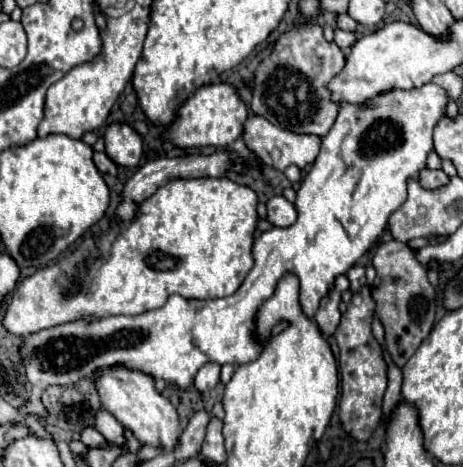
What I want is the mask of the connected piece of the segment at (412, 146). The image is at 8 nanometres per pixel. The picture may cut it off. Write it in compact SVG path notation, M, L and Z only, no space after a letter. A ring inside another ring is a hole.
M425 83L417 89L391 89L385 93L379 93L377 97L369 99L363 105L343 103L341 111L337 115L335 125L323 137L321 153L315 159L311 171L307 173L301 189L297 191L295 209L297 209L297 223L279 229L273 227L271 231L265 231L261 237L255 239L253 245L253 259L255 265L247 273L241 287L221 299L185 299L181 295L171 295L167 303L159 309L145 311L141 315L113 315L103 319L91 319L91 321L71 321L63 323L51 329L43 329L31 337L23 339L23 365L27 379L31 381L31 397L27 405L23 405L21 413L33 413L41 415L41 393L43 389L51 385L71 385L83 377L93 379L97 369L103 365L117 365L123 363L127 367L139 369L153 379L165 379L167 383L175 383L179 387L187 387L201 365L207 361L215 361L219 365L231 363L235 367L255 361L265 341L257 337L257 311L259 307L275 293L275 287L279 279L287 273L293 273L299 277L301 289L299 289L299 303L303 313L313 319L315 311L319 309L319 303L323 297L327 297L333 291L335 279L353 267L359 257L379 239L383 229L387 227L389 215L405 201L407 197L407 179L417 179L419 169L425 167L427 155L433 149L433 127L439 121L439 117L445 113L447 97L443 89L435 83Z

